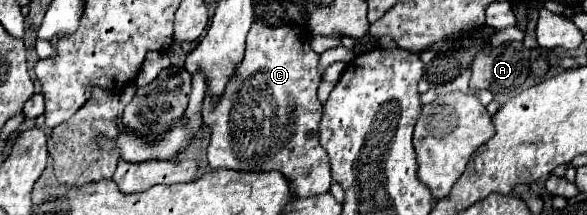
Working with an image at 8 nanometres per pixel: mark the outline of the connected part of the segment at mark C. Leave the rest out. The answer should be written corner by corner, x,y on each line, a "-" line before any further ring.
256,17
250,33
246,55
232,79
226,85
226,93
218,105
210,105
204,99
204,123
212,129
212,139
208,147
208,161
214,169
234,169
234,171
280,171
294,189
294,197
306,199
330,189
330,163
324,147
318,143
318,125
322,115
322,105
316,97
318,83
318,53
310,49
310,35
300,35
298,27
268,27
260,17

